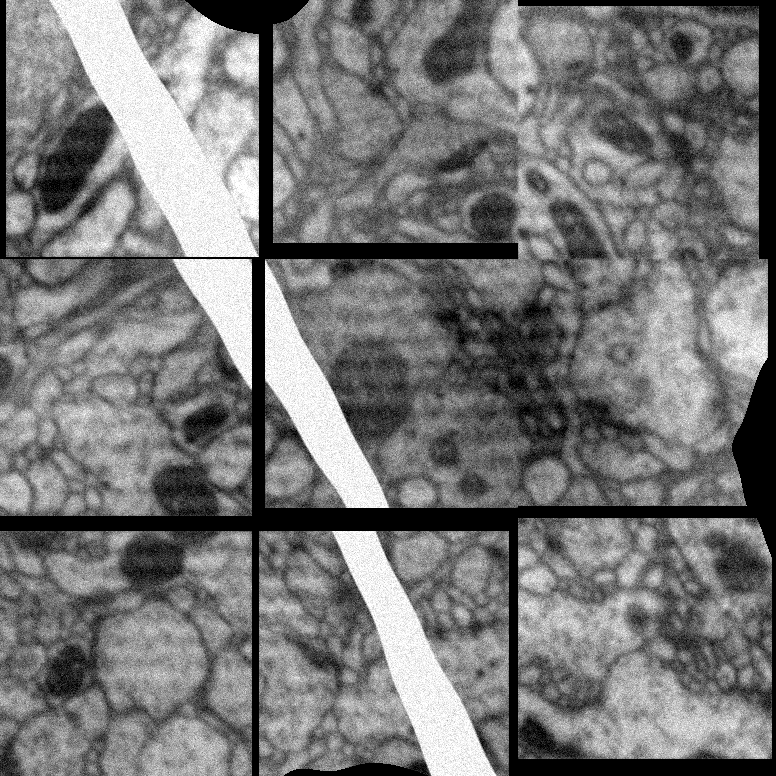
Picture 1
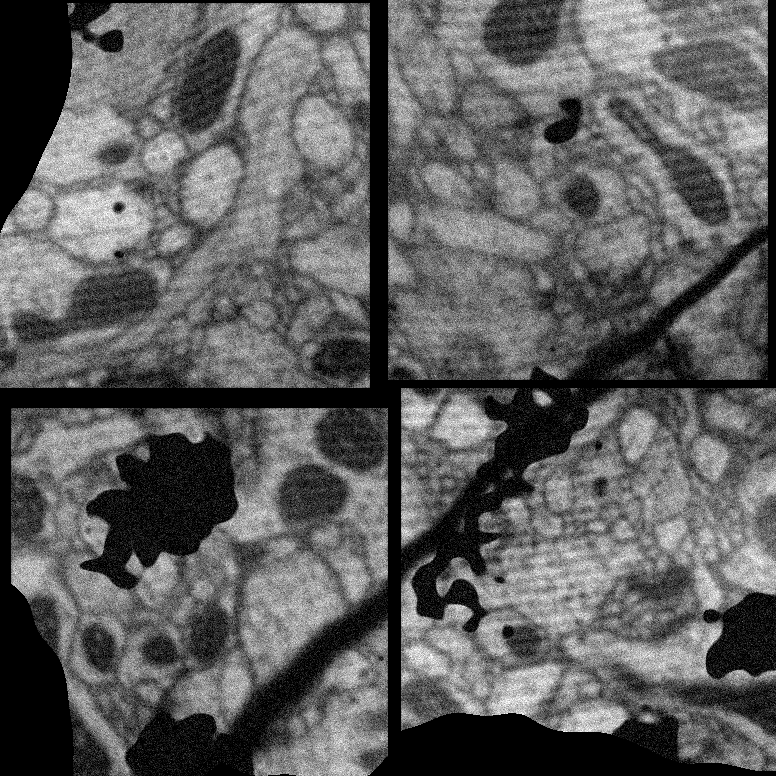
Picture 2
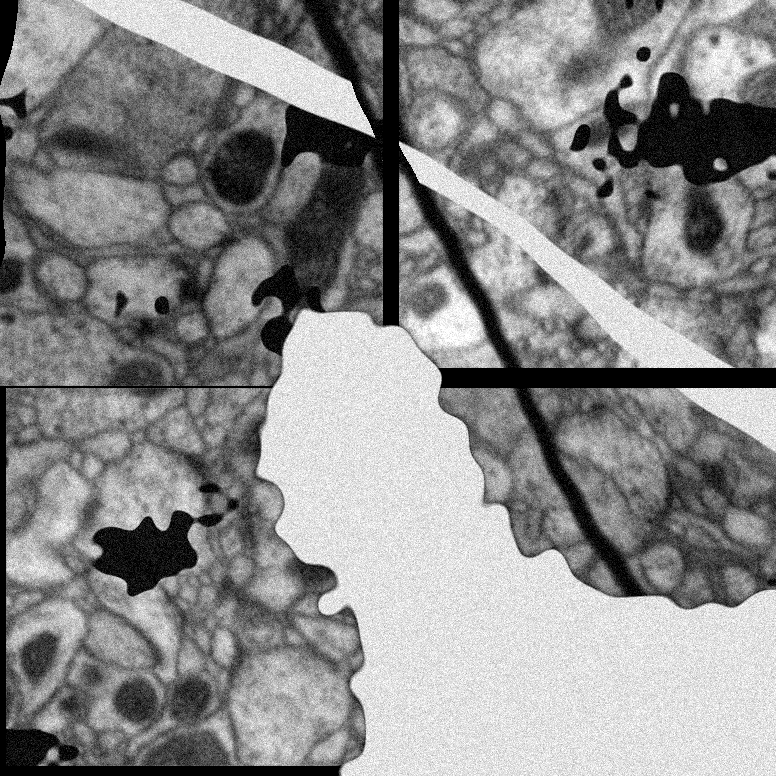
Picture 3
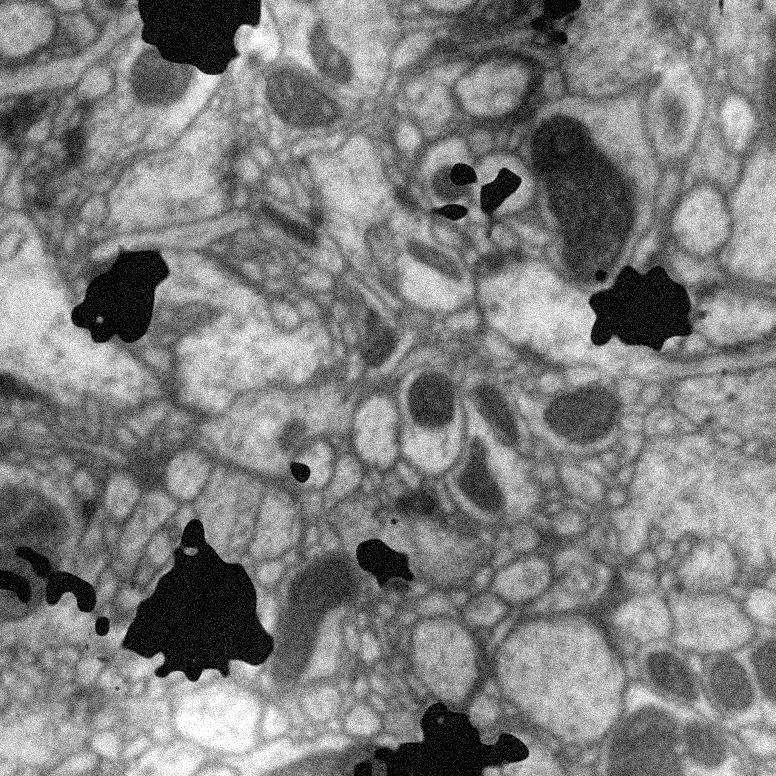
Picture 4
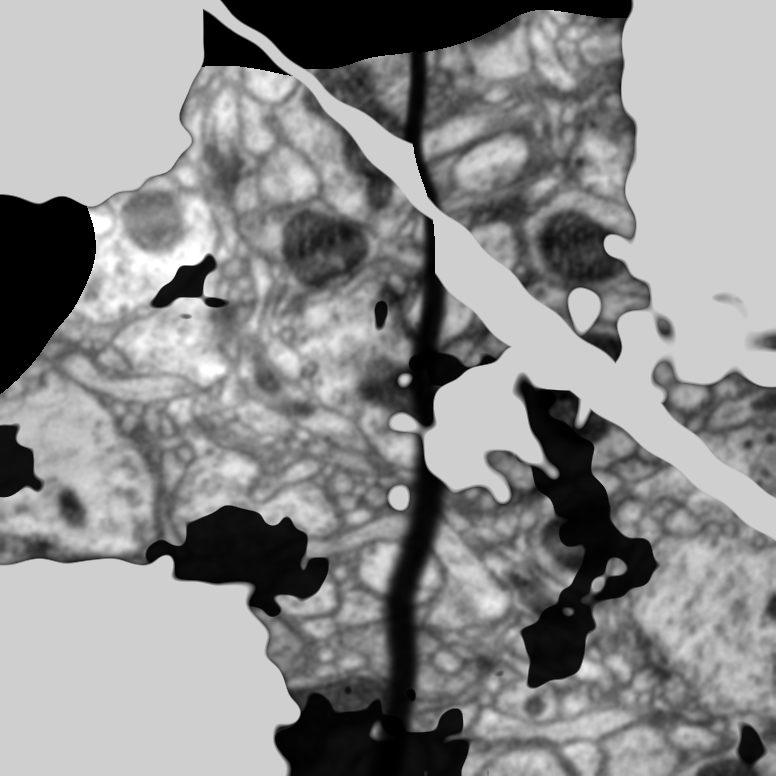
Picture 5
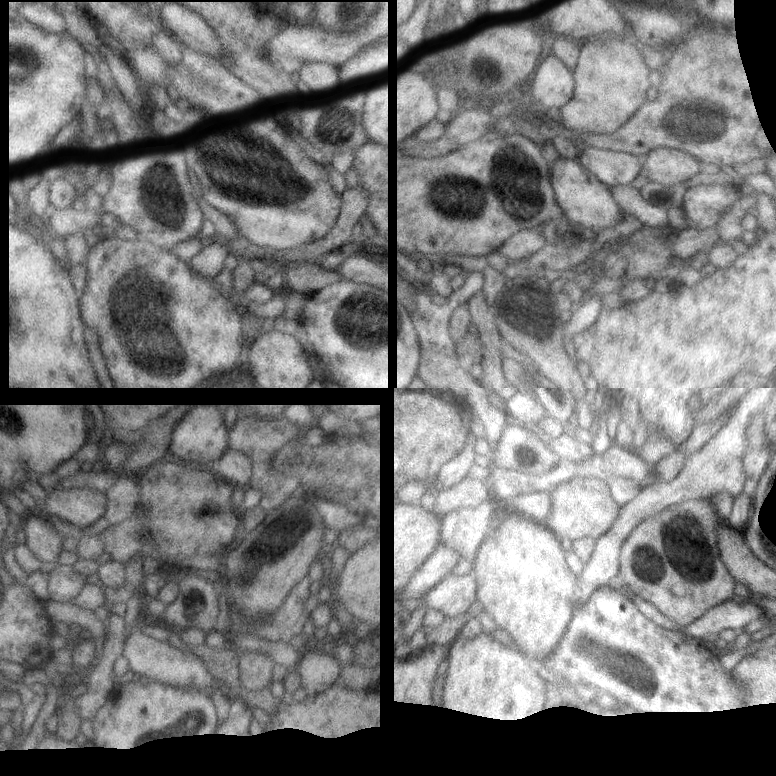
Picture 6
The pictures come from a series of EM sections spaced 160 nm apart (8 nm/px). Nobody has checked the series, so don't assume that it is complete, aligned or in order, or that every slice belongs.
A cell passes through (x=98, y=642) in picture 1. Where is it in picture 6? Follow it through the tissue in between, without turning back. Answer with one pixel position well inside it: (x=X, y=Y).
(x=524, y=573)

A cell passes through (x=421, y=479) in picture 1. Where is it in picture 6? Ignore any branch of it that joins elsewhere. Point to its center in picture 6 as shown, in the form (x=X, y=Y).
(x=203, y=437)

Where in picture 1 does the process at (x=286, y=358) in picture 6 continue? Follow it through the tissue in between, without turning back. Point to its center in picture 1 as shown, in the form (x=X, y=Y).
(x=288, y=473)

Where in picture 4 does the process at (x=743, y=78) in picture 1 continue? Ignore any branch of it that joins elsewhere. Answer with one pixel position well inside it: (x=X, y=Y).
(x=23, y=28)

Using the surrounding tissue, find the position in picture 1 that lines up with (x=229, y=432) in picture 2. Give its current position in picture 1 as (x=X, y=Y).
(x=78, y=494)

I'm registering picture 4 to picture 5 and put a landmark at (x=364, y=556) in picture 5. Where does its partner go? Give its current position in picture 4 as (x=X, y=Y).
(x=348, y=412)

